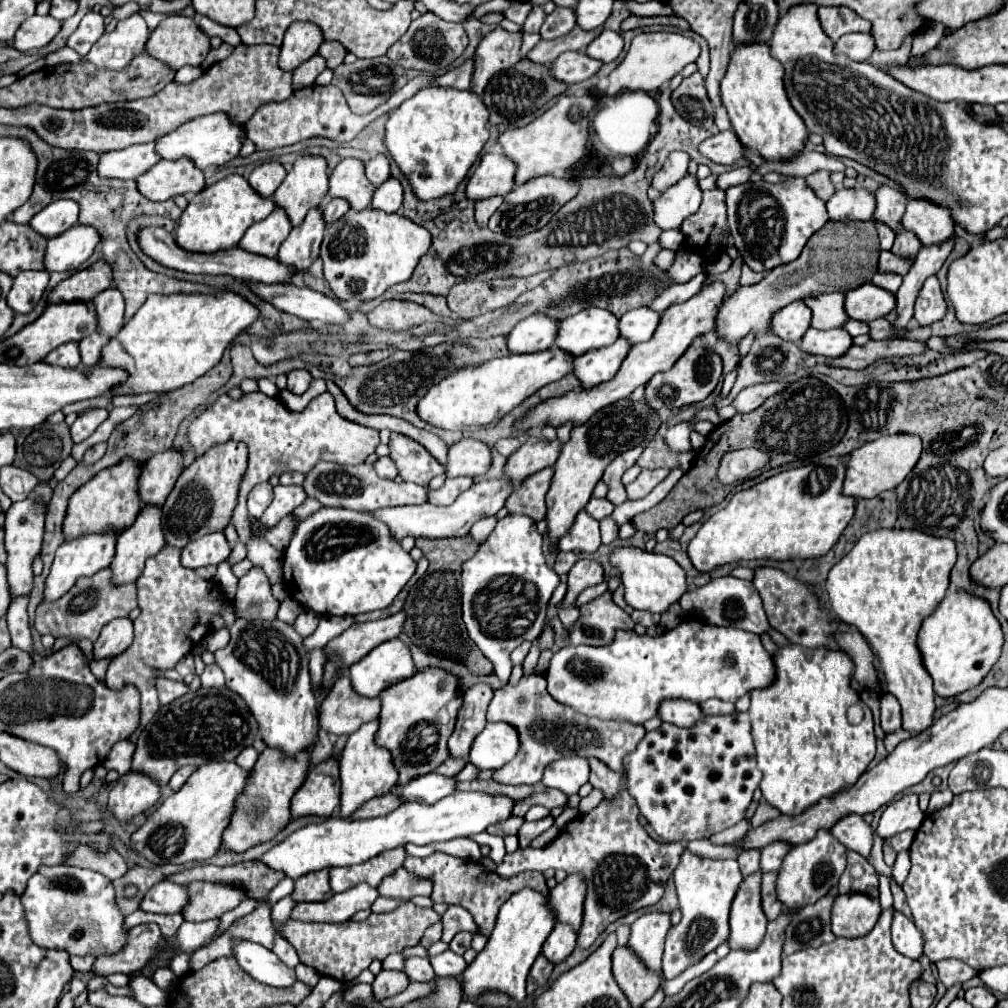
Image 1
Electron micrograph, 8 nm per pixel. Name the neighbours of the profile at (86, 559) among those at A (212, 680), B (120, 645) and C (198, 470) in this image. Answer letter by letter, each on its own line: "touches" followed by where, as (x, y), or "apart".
A: apart
B: apart
C: apart

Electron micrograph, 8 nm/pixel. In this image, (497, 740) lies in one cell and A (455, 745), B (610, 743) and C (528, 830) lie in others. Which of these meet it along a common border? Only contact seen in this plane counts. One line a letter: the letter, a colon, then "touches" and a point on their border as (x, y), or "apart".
A: touches (473, 738)
B: touches (517, 737)
C: apart

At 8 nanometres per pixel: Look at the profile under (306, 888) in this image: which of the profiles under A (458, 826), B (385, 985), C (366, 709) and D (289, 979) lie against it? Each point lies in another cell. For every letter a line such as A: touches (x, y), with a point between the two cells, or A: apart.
A: touches (311, 872)
B: apart
C: apart
D: apart

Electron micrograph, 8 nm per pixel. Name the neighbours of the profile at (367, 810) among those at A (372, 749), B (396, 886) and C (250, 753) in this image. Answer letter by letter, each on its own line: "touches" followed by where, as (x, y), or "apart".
A: touches (368, 801)
B: apart
C: apart

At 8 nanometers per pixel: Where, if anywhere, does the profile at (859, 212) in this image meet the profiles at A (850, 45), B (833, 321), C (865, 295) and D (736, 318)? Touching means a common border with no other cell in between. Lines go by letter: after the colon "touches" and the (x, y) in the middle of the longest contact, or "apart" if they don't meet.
A: apart
B: apart
C: apart
D: touches (850, 220)

